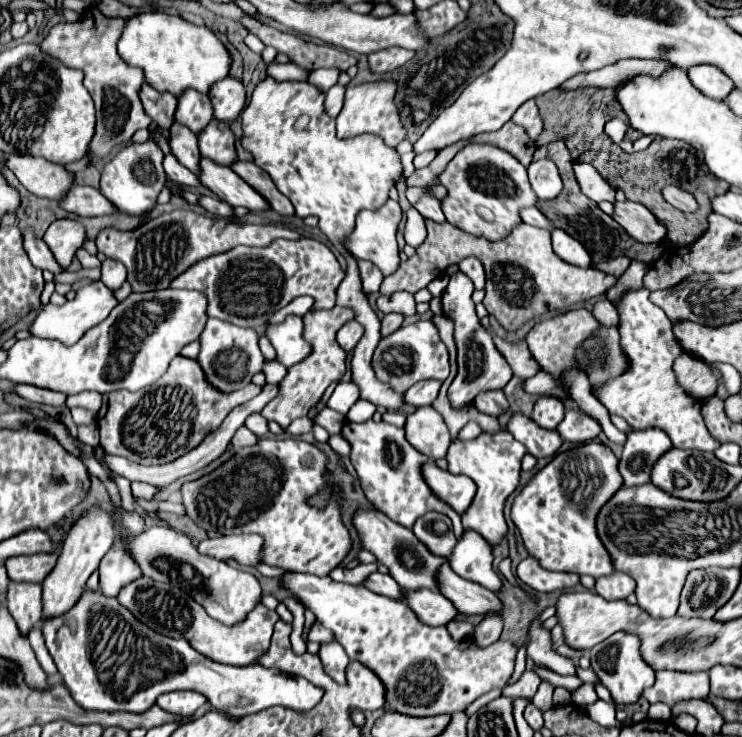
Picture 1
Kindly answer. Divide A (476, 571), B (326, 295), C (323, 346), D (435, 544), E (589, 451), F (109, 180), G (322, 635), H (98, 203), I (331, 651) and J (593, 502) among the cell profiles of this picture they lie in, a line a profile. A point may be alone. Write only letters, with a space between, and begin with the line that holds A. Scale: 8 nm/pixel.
A
B
C
D
E J
F
G
H
I

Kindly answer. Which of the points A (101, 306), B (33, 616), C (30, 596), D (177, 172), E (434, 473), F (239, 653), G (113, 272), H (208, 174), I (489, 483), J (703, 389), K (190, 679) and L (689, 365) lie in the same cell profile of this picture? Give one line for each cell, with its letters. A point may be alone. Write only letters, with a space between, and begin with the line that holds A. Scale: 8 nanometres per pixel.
A
B C
D
E
F
G
H
I
J L
K

